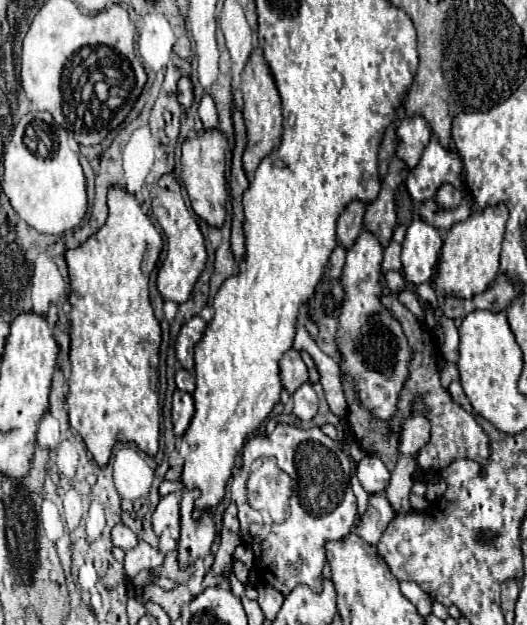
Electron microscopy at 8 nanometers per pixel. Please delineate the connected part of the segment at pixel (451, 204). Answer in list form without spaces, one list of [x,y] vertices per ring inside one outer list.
[[[441,185],[437,195],[435,195],[437,205],[443,209],[457,209],[461,199],[463,199],[463,193],[457,191],[453,185]]]

